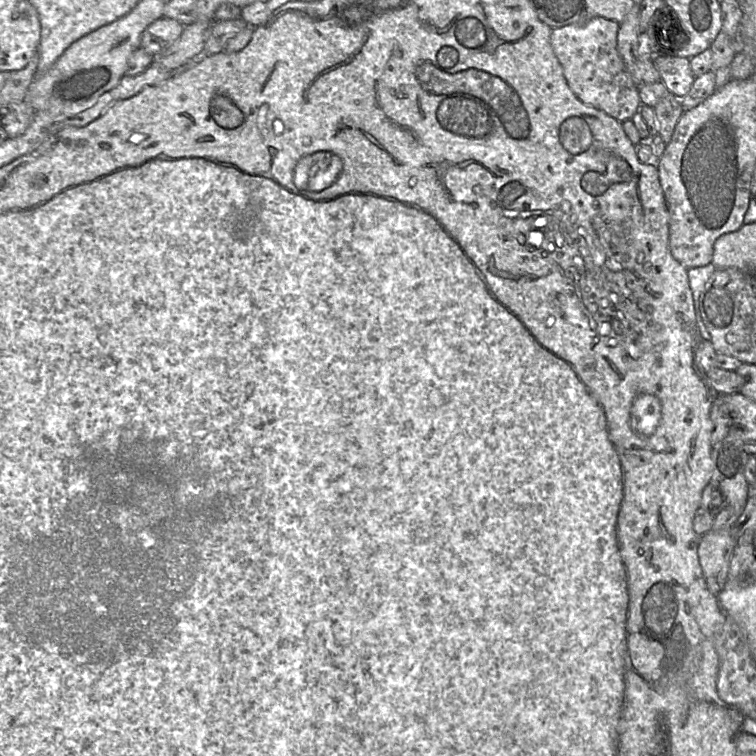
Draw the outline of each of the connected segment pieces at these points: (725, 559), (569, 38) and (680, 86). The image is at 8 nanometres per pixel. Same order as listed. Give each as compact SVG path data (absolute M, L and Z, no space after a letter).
M729 529L710 530L701 536L698 556L709 591L716 597L723 590L736 546Z
M594 17L583 24L570 24L551 30L551 46L564 77L576 97L586 105L604 111L621 123L639 111L638 86L626 69L617 49L620 24Z
M659 56L654 58L661 81L668 91L682 99L691 89L695 76L690 67L690 58Z

